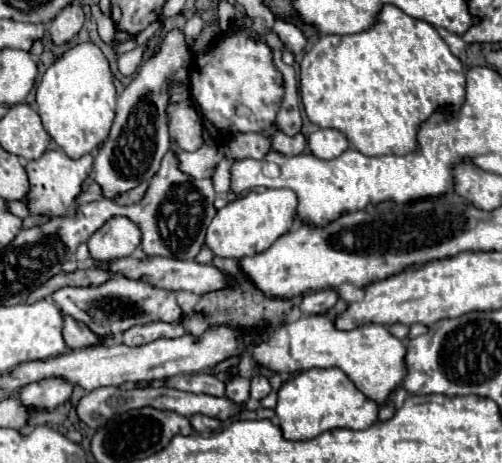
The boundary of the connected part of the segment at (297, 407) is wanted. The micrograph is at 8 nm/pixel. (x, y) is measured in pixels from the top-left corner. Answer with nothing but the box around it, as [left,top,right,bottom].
[276,367,378,441]

